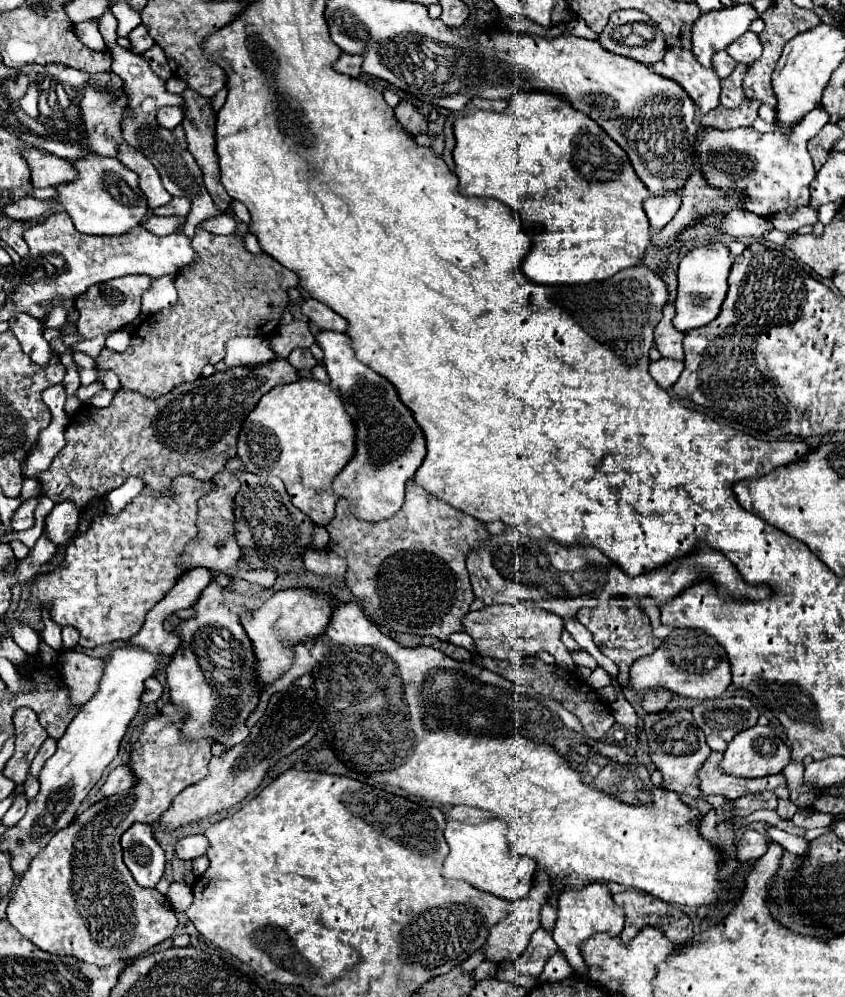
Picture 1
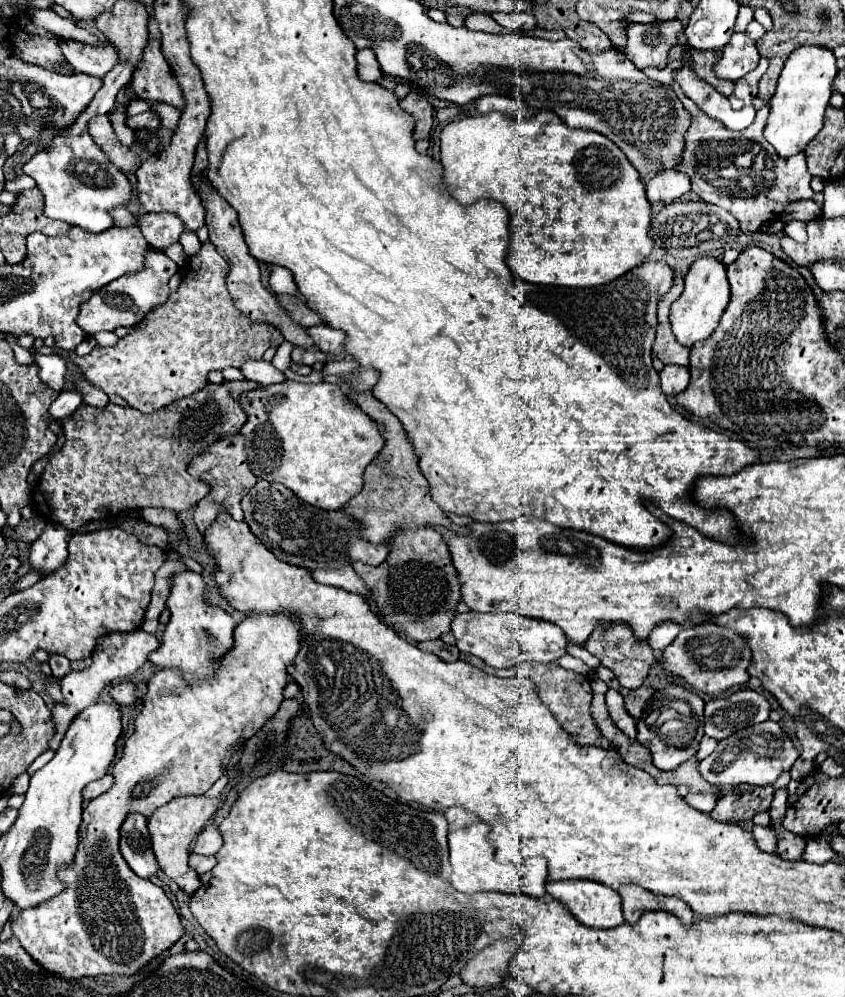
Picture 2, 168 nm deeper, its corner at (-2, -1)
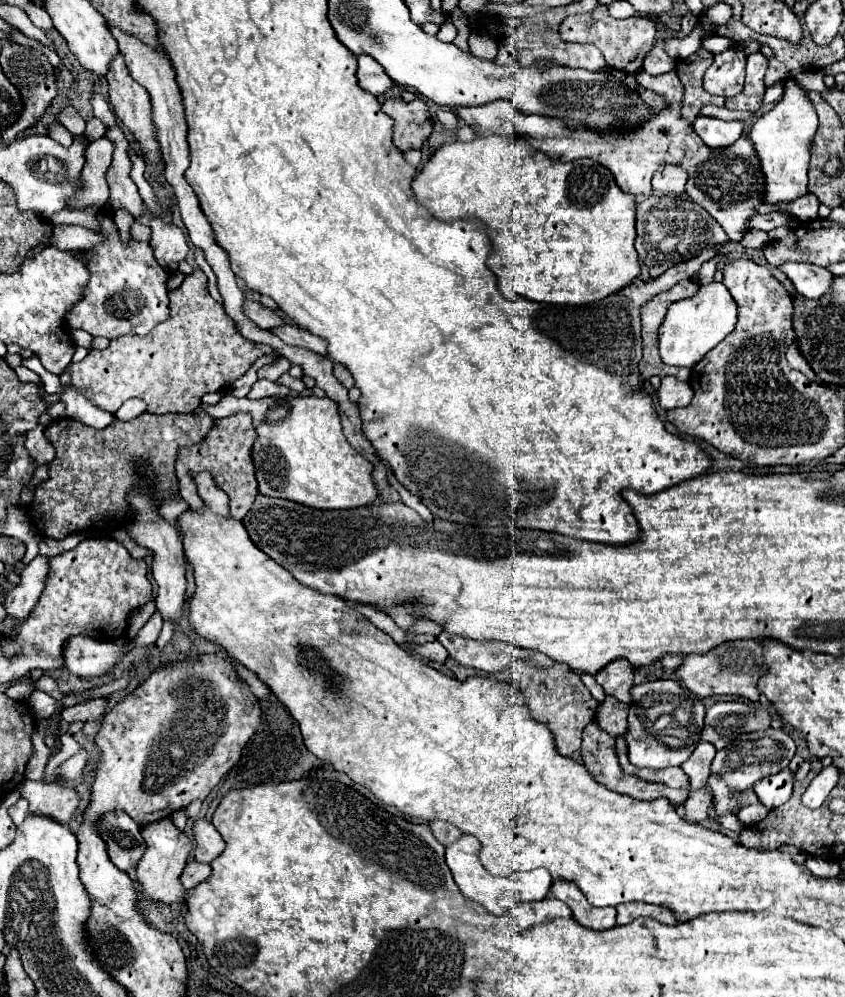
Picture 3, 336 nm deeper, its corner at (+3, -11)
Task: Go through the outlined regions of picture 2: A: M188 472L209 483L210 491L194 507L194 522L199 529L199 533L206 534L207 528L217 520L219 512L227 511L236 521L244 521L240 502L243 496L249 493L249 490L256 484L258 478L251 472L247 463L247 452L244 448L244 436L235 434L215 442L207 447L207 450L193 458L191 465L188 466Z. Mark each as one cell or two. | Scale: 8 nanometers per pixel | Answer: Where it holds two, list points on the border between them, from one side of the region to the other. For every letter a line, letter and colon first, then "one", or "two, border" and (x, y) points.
A: one

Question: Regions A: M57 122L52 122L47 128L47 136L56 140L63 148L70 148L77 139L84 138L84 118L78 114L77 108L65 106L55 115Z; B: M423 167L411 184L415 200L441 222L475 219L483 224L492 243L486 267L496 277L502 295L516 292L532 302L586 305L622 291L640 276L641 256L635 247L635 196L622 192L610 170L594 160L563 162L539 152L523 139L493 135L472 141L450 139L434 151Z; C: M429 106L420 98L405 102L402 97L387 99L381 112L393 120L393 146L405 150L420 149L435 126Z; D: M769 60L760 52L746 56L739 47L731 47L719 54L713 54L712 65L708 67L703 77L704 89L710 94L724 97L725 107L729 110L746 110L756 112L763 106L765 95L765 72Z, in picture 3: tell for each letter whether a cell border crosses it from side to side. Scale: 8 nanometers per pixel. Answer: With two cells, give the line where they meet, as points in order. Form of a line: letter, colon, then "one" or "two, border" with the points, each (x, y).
A: two, border (56, 122), (59, 122), (77, 138)
B: one
C: one
D: two, border (747, 56), (743, 87), (738, 93), (725, 99)

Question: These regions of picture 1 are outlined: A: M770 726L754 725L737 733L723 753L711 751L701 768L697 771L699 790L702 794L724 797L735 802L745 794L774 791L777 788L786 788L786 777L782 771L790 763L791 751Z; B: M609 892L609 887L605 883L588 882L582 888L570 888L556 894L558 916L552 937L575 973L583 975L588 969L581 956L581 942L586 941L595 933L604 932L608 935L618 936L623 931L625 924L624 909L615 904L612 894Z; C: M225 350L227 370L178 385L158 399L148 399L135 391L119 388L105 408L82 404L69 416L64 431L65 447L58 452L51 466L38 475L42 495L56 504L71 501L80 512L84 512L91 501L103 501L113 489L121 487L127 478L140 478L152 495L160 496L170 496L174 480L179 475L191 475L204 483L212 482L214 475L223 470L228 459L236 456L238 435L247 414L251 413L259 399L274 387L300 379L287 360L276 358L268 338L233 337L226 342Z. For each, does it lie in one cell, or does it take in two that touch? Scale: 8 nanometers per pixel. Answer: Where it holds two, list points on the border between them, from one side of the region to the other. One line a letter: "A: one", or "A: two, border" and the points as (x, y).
A: two, border (723, 753), (718, 768), (726, 774), (754, 778), (772, 775), (776, 772), (781, 773)
B: one
C: two, border (276, 358), (256, 366), (232, 366), (228, 368)

